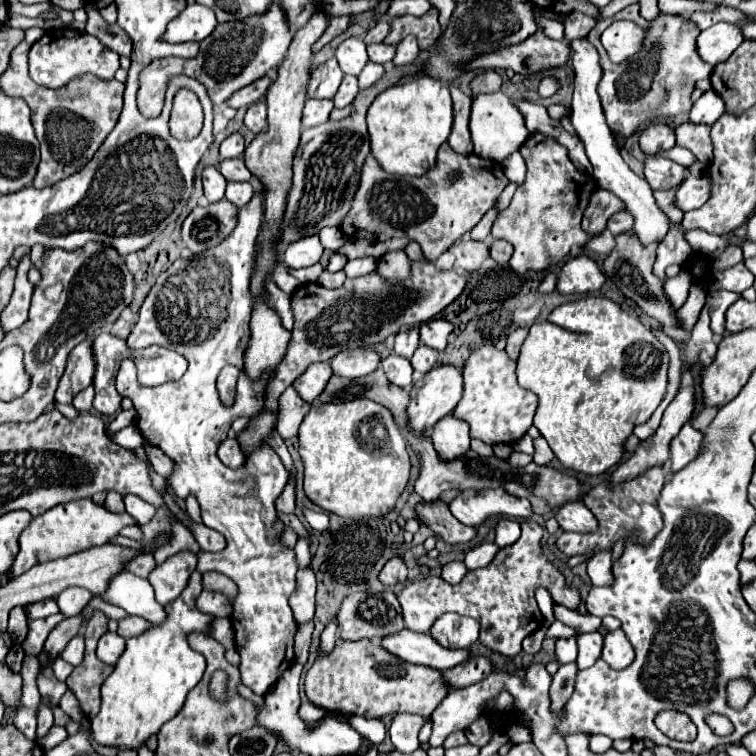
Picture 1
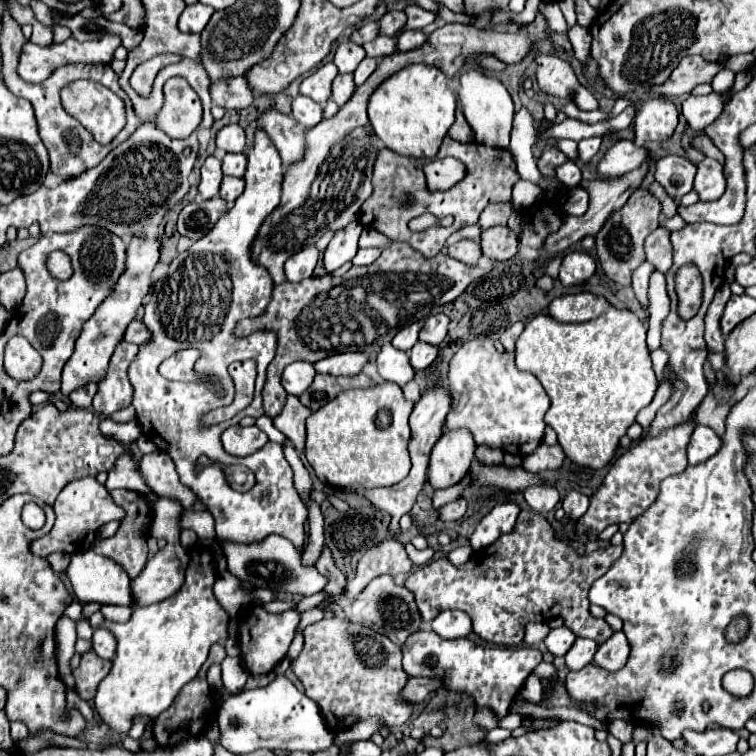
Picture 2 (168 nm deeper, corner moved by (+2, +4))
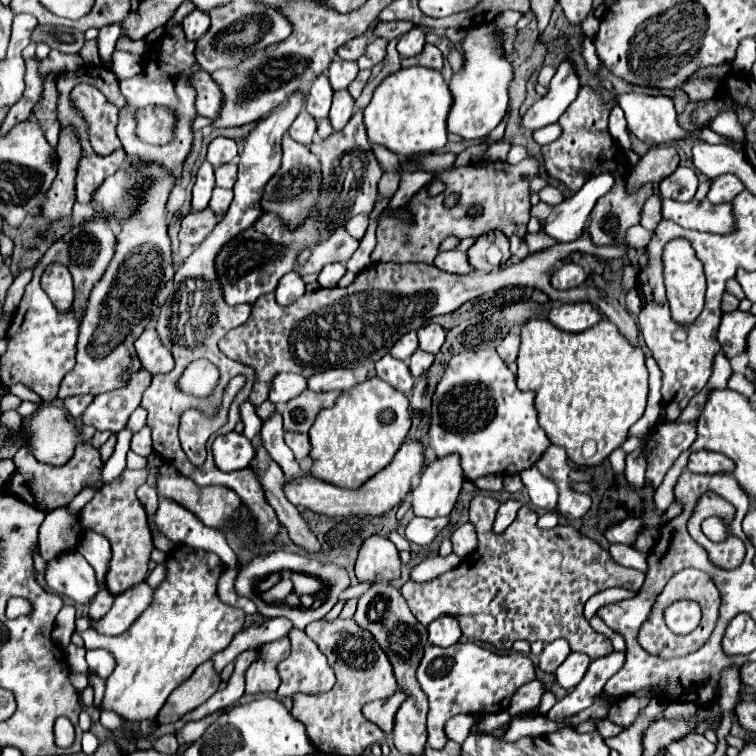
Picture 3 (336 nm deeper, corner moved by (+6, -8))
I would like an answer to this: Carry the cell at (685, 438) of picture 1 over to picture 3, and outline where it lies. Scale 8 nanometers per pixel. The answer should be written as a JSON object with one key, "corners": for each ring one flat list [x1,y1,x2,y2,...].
{"corners":[[699,450,699,452,691,452,687,468,695,474,717,474,717,472,727,474,727,472,733,472,735,464,725,454]]}

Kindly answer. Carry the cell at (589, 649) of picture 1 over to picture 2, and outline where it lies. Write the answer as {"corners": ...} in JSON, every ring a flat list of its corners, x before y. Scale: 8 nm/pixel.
{"corners":[[577,638,571,650,565,654,565,664,569,670,581,670,593,660,593,654,597,650,597,642,589,638]]}

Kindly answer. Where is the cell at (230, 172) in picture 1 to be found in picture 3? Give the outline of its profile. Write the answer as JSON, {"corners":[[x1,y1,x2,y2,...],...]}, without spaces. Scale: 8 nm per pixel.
{"corners":[[229,162,229,164,215,168,215,178,217,178,219,188,233,188,233,184,237,180,237,164]]}

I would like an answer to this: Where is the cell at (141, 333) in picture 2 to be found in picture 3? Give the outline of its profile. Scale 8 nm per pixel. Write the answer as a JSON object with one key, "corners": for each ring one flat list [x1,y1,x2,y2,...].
{"corners":[[155,326,145,328,145,332,135,342,135,350,137,350,137,356,143,364,143,368,151,374,167,374,175,368,171,350,163,346]]}

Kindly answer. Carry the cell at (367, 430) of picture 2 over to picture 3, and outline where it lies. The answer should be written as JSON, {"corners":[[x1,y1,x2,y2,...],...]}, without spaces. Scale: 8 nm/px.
{"corners":[[391,354,383,356,375,366,379,378,369,378,351,390,341,392,335,404,321,410,315,418,309,430,313,476,321,476,321,480,329,480,343,488,359,488,369,476,385,468,401,448,411,428,409,400,405,394,413,388,413,376,407,362,397,360]]}

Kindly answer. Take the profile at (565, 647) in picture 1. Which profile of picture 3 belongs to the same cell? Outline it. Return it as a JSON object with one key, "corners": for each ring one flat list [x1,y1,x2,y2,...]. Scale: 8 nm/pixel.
{"corners":[[557,638,549,644,545,644,545,650,539,656,539,668,543,672,555,672,557,666,571,654,569,642,565,638]]}

